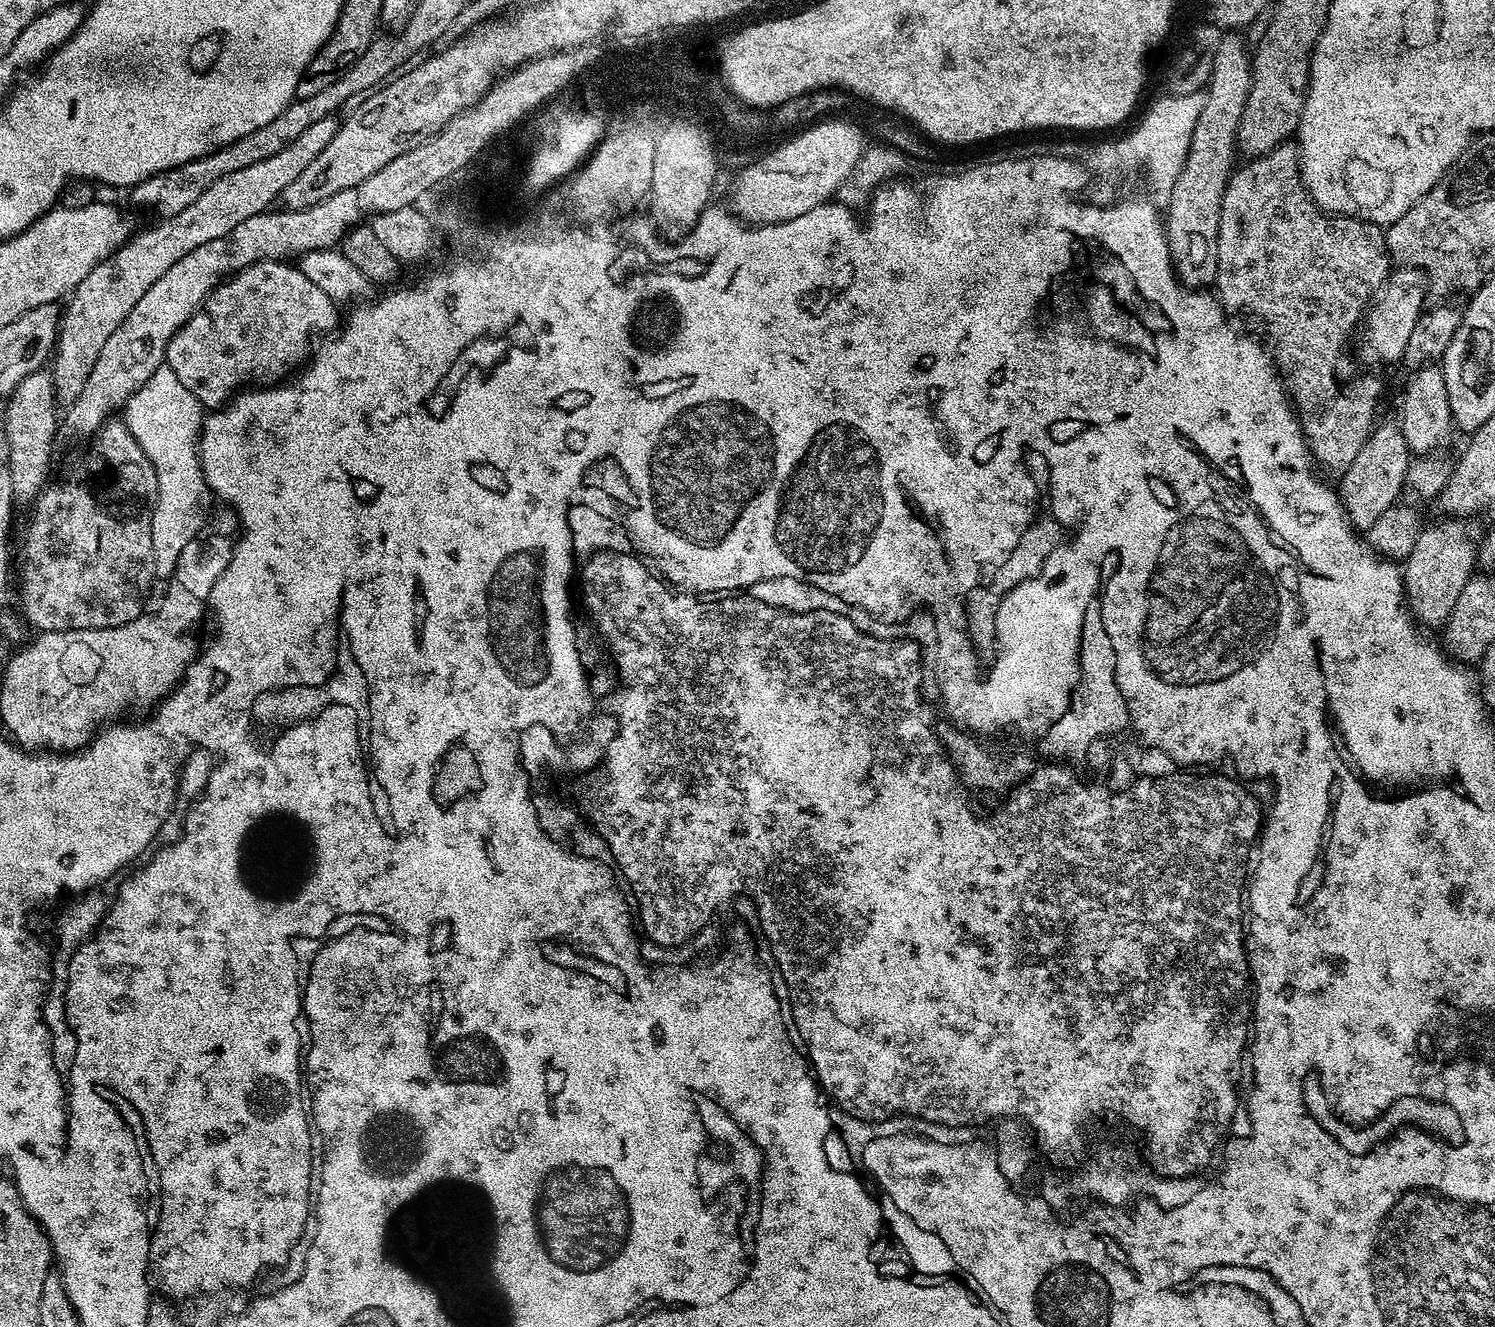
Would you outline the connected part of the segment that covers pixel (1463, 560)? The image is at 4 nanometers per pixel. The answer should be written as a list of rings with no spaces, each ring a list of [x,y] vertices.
[[[1448,523],[1452,524],[1425,527],[1414,542],[1412,555],[1402,564],[1402,585],[1407,607],[1411,615],[1428,628],[1439,629],[1447,624],[1450,610],[1454,610],[1454,602],[1458,602],[1458,594],[1462,594],[1466,582],[1474,575],[1472,564],[1474,568],[1478,558],[1477,541],[1467,536],[1460,525],[1463,523]]]

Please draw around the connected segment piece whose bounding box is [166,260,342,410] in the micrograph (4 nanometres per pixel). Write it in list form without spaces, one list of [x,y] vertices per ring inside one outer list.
[[[260,260],[217,284],[200,311],[194,313],[175,332],[172,341],[168,343],[167,367],[172,368],[174,374],[178,374],[178,382],[182,382],[182,386],[186,386],[190,394],[194,394],[201,406],[208,410],[219,409],[241,387],[240,380],[247,376],[264,380],[260,382],[276,382],[279,381],[276,380],[279,376],[287,377],[287,372],[295,364],[303,365],[310,352],[308,339],[312,336],[312,328],[328,332],[324,334],[337,331],[342,312],[340,316],[336,308],[339,308],[337,301],[323,293],[314,282],[310,282],[295,263]]]

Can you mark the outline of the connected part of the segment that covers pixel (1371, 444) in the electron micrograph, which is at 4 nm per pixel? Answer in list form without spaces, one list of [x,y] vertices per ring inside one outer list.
[[[1395,423],[1375,427],[1362,450],[1358,450],[1358,458],[1354,458],[1350,470],[1339,477],[1338,491],[1344,513],[1357,533],[1367,533],[1368,528],[1401,499],[1409,463],[1410,453],[1400,427]]]

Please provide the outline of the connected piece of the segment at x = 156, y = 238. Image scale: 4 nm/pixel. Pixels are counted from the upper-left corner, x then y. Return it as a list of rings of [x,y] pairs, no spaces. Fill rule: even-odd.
[[[335,115],[314,122],[301,137],[294,138],[294,142],[278,150],[274,158],[254,162],[254,166],[246,166],[242,170],[237,170],[235,174],[226,174],[226,178],[218,178],[218,182],[214,182],[214,186],[210,186],[198,199],[190,202],[186,210],[161,219],[159,221],[161,224],[156,224],[145,232],[137,231],[118,251],[98,262],[98,266],[94,266],[94,270],[90,270],[90,274],[82,278],[77,288],[72,289],[70,299],[67,301],[68,309],[65,307],[60,317],[60,334],[56,338],[54,357],[50,362],[55,399],[60,402],[61,400],[71,402],[78,398],[78,394],[82,394],[82,386],[86,386],[86,378],[90,378],[90,370],[94,370],[94,362],[98,362],[98,354],[102,354],[102,346],[106,346],[106,338],[110,338],[110,334],[114,334],[114,330],[122,326],[126,314],[134,310],[134,302],[138,302],[138,298],[142,298],[142,294],[146,294],[146,290],[150,290],[150,286],[154,286],[154,282],[158,282],[158,278],[162,278],[162,274],[170,266],[174,266],[178,258],[190,254],[190,250],[206,242],[223,239],[226,233],[234,230],[234,226],[238,226],[238,222],[246,222],[246,218],[254,218],[259,212],[269,211],[275,205],[272,203],[275,200],[277,203],[283,197],[286,186],[290,186],[290,182],[294,182],[294,178],[298,178],[298,174],[302,174],[302,170],[306,170],[306,166],[310,166],[310,162],[314,162],[314,158],[318,158],[318,154],[322,154],[326,146],[330,146],[330,141],[337,133],[339,125],[339,119]]]

